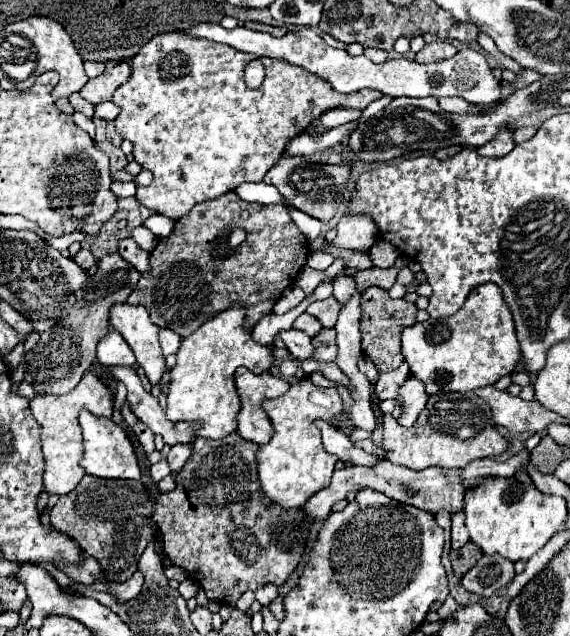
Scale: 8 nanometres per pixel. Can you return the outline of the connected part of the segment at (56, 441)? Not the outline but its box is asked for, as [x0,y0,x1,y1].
[30,371,112,495]

